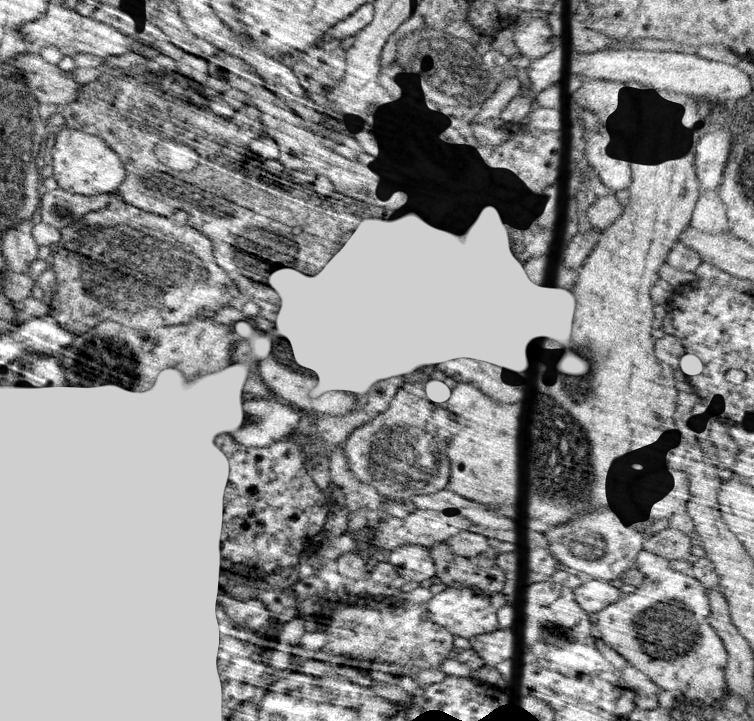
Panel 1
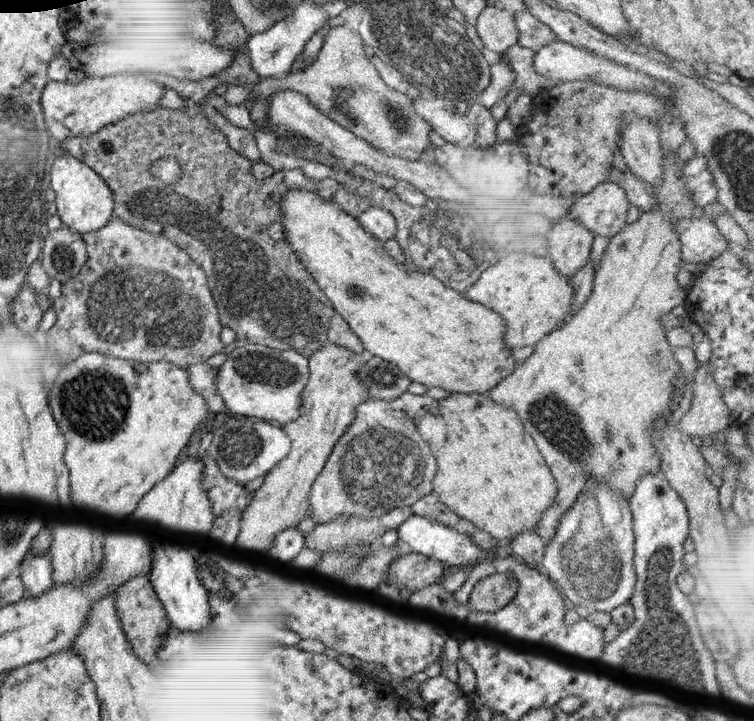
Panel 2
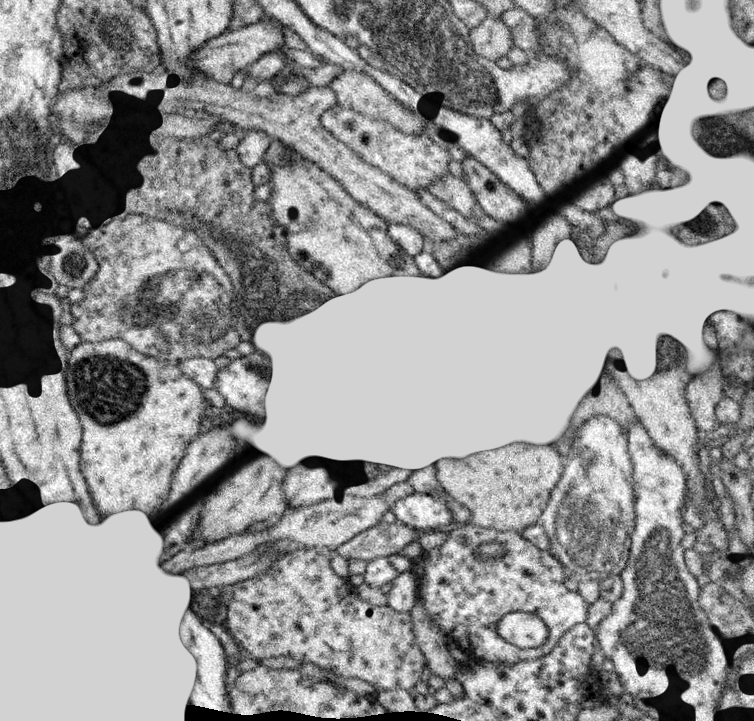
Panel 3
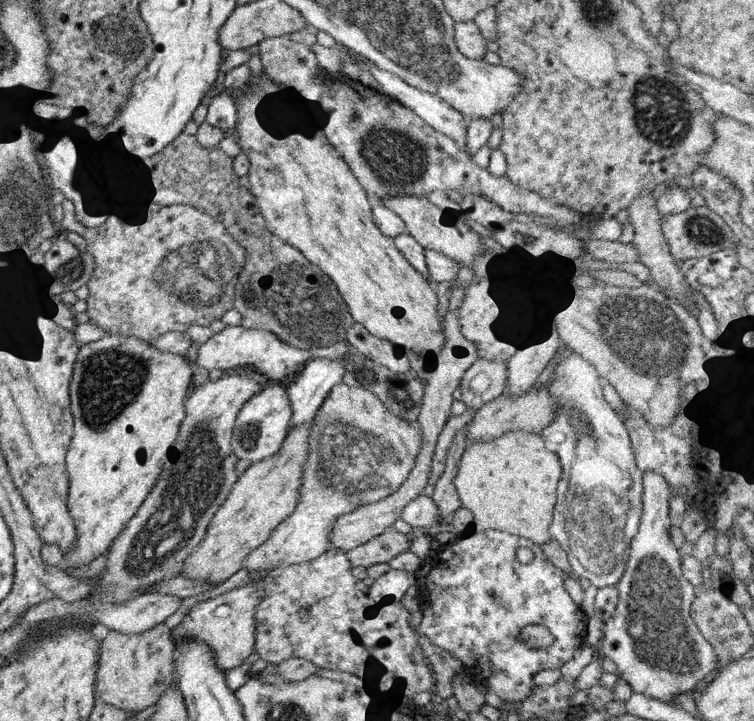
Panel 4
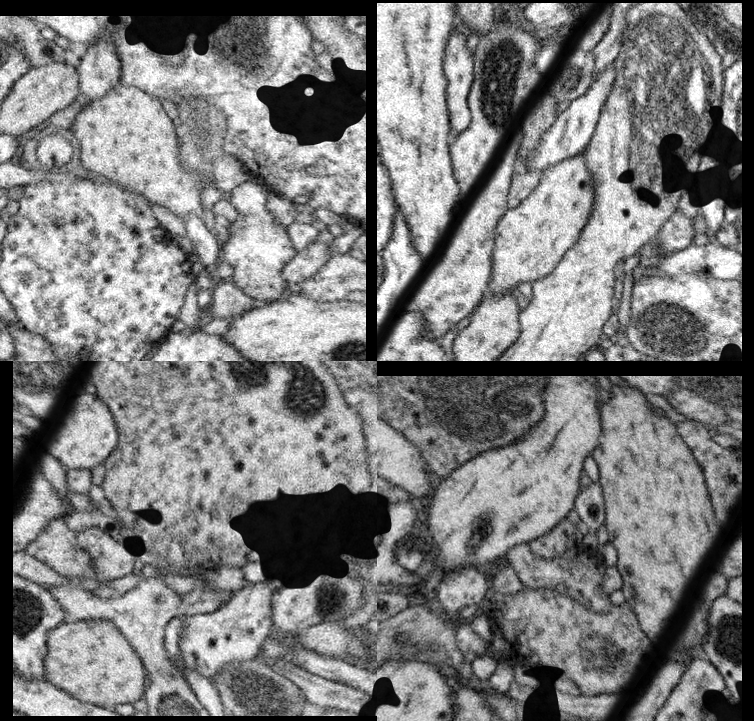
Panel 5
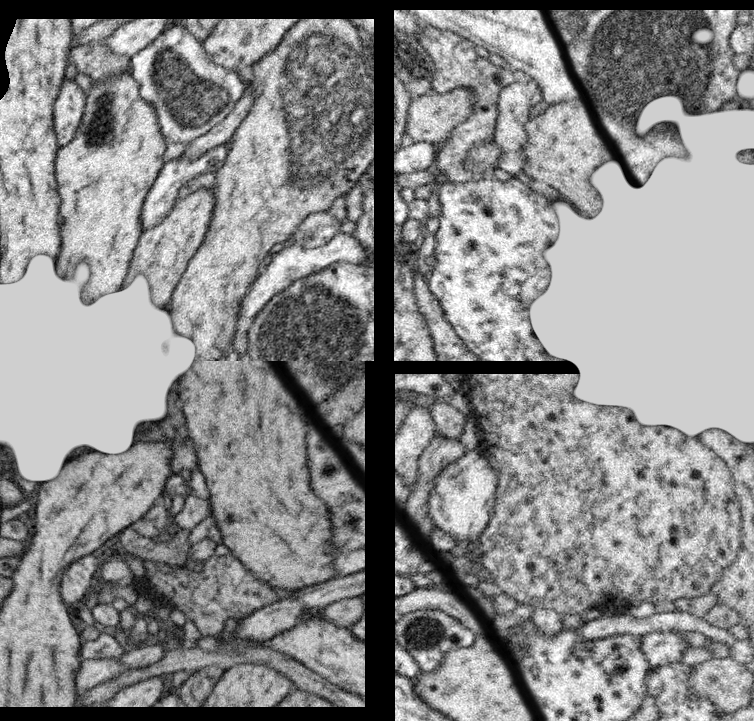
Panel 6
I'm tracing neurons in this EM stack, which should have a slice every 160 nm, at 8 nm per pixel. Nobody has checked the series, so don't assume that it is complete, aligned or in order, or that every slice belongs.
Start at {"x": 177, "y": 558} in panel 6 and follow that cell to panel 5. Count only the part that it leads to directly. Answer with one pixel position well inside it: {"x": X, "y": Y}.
{"x": 579, "y": 577}

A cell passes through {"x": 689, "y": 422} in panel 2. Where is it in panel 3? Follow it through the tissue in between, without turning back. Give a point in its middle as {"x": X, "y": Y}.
{"x": 706, "y": 389}

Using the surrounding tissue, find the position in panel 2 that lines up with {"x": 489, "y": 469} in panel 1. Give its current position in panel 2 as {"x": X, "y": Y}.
{"x": 469, "y": 473}

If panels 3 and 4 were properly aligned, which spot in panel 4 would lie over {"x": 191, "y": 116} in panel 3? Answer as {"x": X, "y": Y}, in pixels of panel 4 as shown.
{"x": 187, "y": 110}

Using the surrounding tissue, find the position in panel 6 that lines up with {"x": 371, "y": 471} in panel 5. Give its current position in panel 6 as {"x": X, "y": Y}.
{"x": 743, "y": 529}

